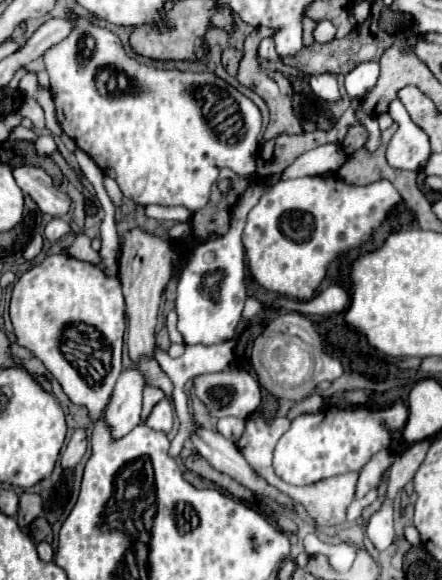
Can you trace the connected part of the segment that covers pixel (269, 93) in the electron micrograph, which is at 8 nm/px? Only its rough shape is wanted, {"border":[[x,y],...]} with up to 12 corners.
{"border":[[269,28],[247,36],[239,80],[267,102],[265,140],[303,134],[291,108],[291,82],[263,70],[257,46]]}

